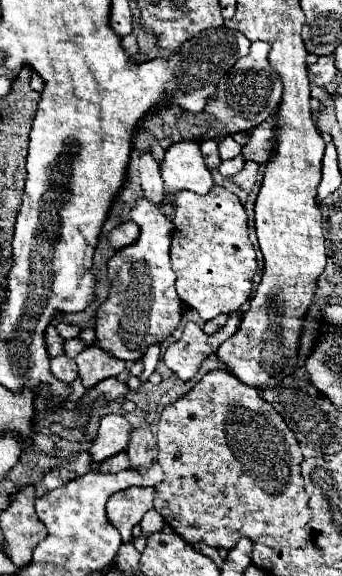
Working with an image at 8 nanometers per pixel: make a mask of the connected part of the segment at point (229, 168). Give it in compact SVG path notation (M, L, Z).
M239 154L239 156L235 156L233 160L223 162L223 164L221 164L221 168L219 168L219 172L221 172L223 176L231 178L231 176L239 174L239 172L243 170L243 166L245 166L245 158L243 158L243 154Z

